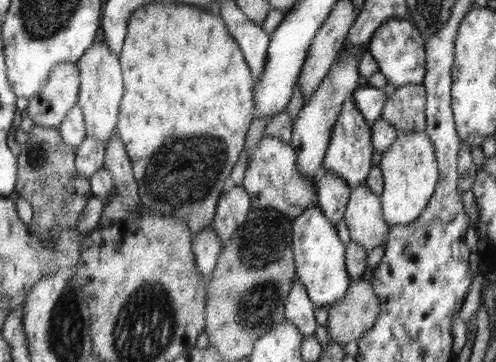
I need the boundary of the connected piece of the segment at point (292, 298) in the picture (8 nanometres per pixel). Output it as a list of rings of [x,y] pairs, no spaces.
[[[298,275],[287,299],[286,320],[296,324],[305,339],[314,335],[320,325],[316,317],[317,306],[307,294],[305,285],[298,280]]]

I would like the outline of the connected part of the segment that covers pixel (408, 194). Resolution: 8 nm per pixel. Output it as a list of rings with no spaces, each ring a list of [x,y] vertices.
[[[400,132],[392,148],[384,152],[380,162],[384,174],[385,187],[380,194],[385,220],[390,227],[411,224],[420,218],[428,207],[438,184],[441,181],[439,160],[436,157],[436,145],[428,132]]]

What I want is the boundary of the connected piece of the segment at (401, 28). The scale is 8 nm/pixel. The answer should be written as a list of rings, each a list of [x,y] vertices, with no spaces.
[[[409,18],[385,21],[371,38],[368,51],[375,57],[387,84],[394,88],[407,84],[424,84],[428,71],[427,46],[424,33]]]

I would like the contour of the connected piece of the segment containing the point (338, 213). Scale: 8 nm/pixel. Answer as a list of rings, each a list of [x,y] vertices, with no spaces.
[[[326,170],[321,180],[316,183],[318,207],[334,224],[344,220],[348,202],[352,196],[352,188],[334,172]]]

